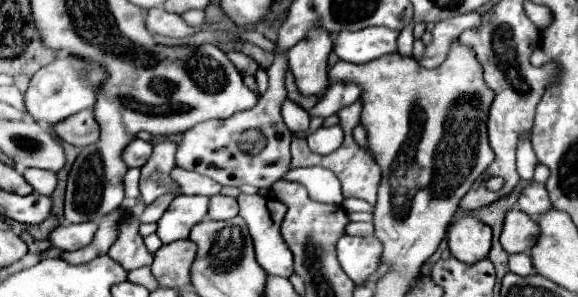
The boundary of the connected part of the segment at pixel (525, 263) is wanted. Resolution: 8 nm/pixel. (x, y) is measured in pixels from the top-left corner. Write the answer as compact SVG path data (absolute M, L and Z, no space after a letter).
M525 252L509 256L509 270L515 272L515 274L519 274L519 276L529 276L529 274L535 272L533 264L531 264L531 258Z

